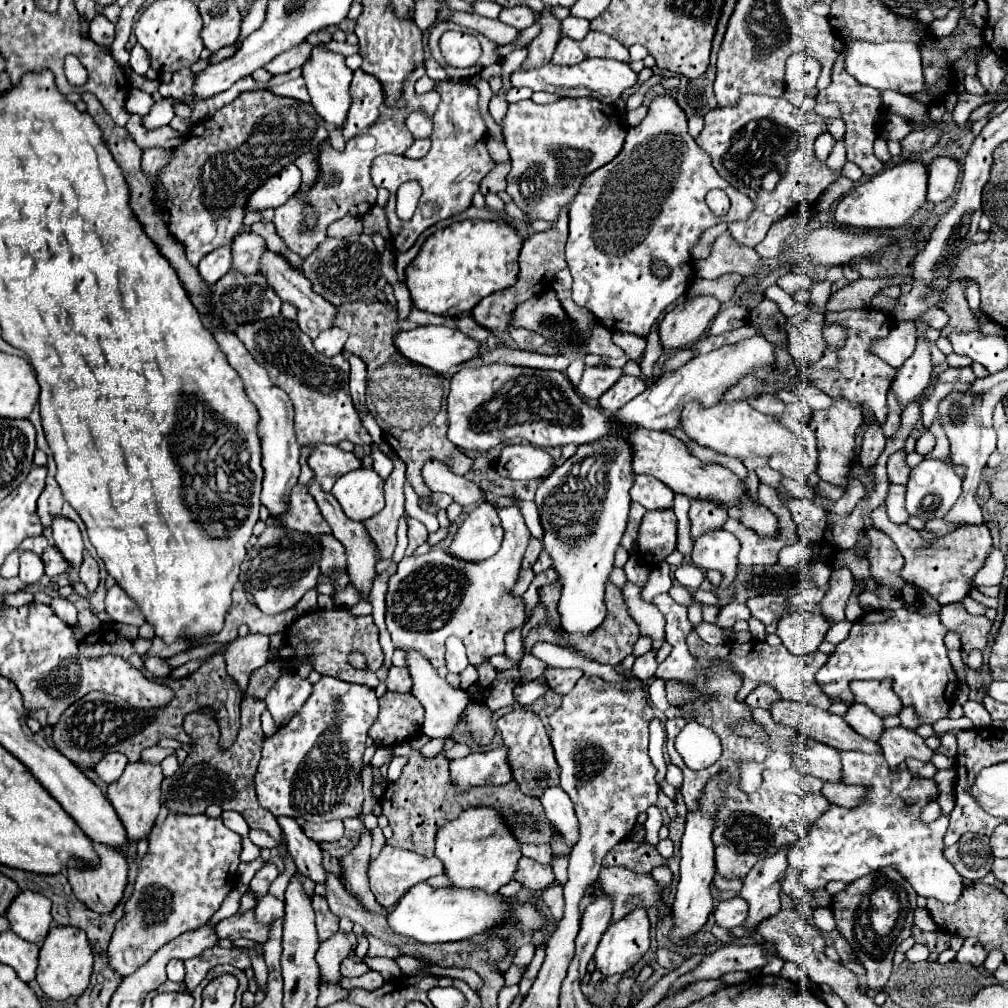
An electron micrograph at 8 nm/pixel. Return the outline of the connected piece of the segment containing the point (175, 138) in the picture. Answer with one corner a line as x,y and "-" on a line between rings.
131,114
129,124
127,124
127,132
129,132
129,136
137,142
139,148
177,148
177,146
185,140
184,136
179,134
179,132
175,132
173,128
169,128
169,126
159,128
157,132
145,132
145,130
141,128
141,116
137,116
137,114

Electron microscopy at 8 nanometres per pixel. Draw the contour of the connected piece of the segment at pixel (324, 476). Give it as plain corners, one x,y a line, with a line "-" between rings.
317,444
309,456
309,466
313,470
313,478
321,480
325,492
331,492
339,476
361,468
361,460
353,452
343,452
339,446

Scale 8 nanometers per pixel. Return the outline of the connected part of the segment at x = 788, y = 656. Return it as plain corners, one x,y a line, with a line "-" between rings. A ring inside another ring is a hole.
691,632
685,642
689,644
689,652
691,656
695,656
699,660
701,666
705,666
711,660
721,660
721,662
729,662
733,666
733,672
737,672
743,680
739,692
737,692
737,700
745,702
745,698
759,686
759,684
769,684
771,688
775,688
775,692
779,692
781,698
791,700
791,702
799,702
805,706
817,706
827,710
827,706
833,704
833,700
829,700
829,696
825,696
825,692
821,692
815,684
815,674
817,670
827,662
827,656
823,652
815,652
809,656
795,656
791,654
787,648
783,646
769,646
767,642
759,642
759,640
751,640
747,644
737,644
737,642
727,642
723,646
711,646
707,642
703,642
697,632

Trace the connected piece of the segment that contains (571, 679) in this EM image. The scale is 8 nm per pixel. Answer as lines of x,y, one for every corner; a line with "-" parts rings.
549,668
545,672
545,676
549,678
549,688
555,692
555,694
569,694
571,688
575,686
575,682
583,676
583,672
579,670
561,670
561,668

